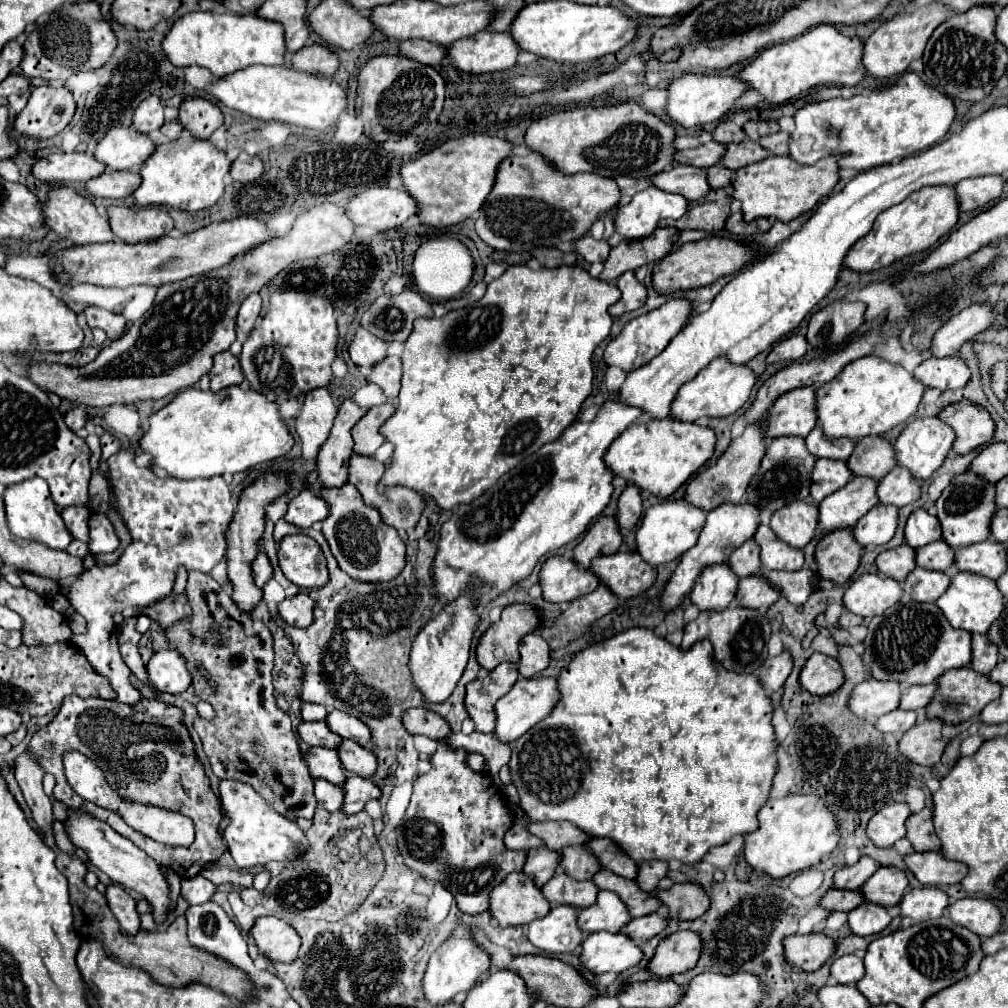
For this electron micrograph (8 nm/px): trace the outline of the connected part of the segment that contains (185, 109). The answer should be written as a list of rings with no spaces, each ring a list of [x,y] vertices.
[[[189,98],[179,108],[179,122],[191,136],[209,138],[223,124],[223,114],[205,98]]]

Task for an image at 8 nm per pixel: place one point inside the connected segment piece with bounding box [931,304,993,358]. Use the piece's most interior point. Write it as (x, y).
(948, 339)

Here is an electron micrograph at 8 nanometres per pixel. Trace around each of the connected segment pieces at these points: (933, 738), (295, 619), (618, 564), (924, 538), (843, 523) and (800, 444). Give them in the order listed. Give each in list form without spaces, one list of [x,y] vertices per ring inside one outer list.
[[[925,718],[901,736],[897,750],[909,762],[921,766],[933,766],[939,762],[945,746],[947,740],[941,736],[941,720]]]
[[[299,592],[297,596],[285,598],[283,602],[279,602],[277,610],[279,610],[279,618],[285,624],[305,628],[313,622],[313,606],[315,606],[315,602],[309,598],[309,594]]]
[[[619,550],[611,556],[599,556],[591,562],[589,570],[599,576],[599,582],[607,586],[619,600],[627,600],[645,592],[653,582],[657,572],[647,562],[641,560],[637,552]]]
[[[923,508],[913,512],[905,524],[905,540],[913,548],[941,540],[941,526],[939,526],[937,516],[931,516]]]
[[[851,478],[841,490],[823,498],[819,504],[819,530],[829,534],[857,524],[857,520],[877,504],[875,488],[875,480]]]
[[[781,436],[769,442],[767,452],[761,460],[759,472],[751,478],[751,484],[745,494],[745,502],[761,508],[761,512],[777,512],[785,504],[793,500],[805,500],[809,496],[811,486],[811,470],[815,464],[815,456],[811,456],[805,448],[805,440],[799,436]]]

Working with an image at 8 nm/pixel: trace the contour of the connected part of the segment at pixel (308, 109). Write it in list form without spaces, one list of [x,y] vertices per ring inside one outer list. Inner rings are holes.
[[[249,66],[241,72],[233,72],[229,76],[221,76],[203,88],[205,94],[213,96],[217,102],[225,104],[231,110],[237,110],[245,116],[257,120],[277,120],[285,124],[295,124],[301,128],[327,130],[331,128],[339,114],[347,108],[343,88],[329,80],[313,74],[297,72],[293,68],[281,66]]]

